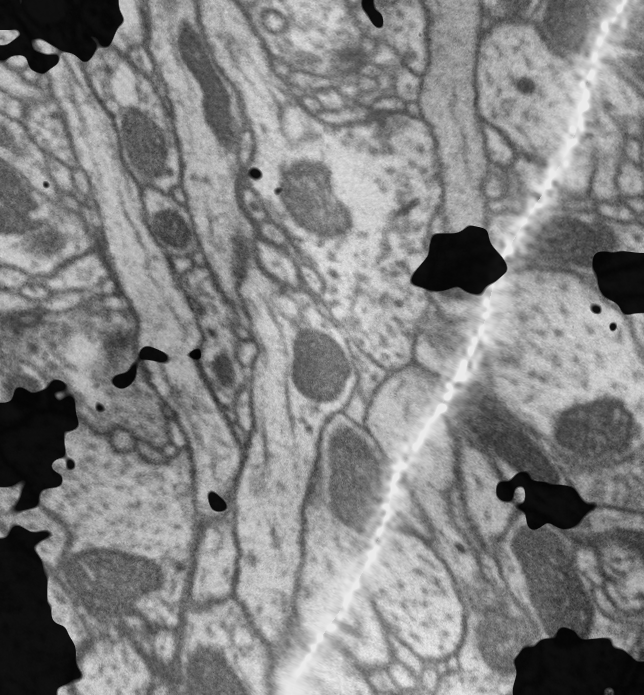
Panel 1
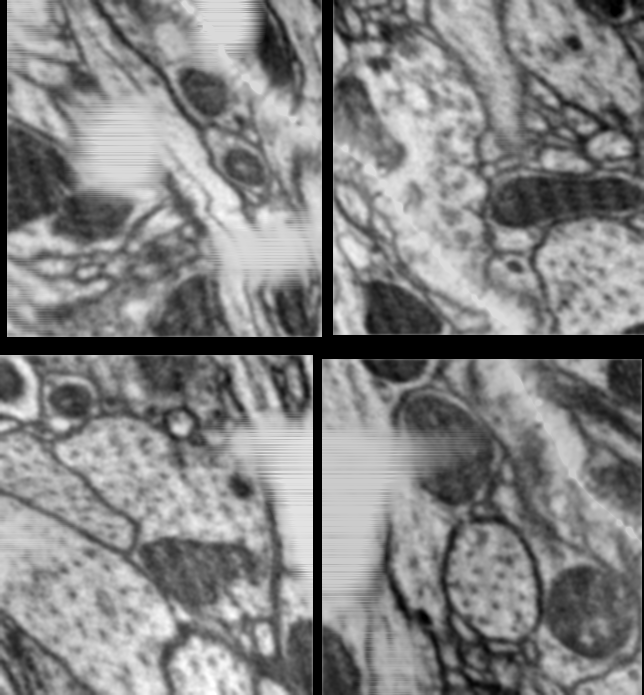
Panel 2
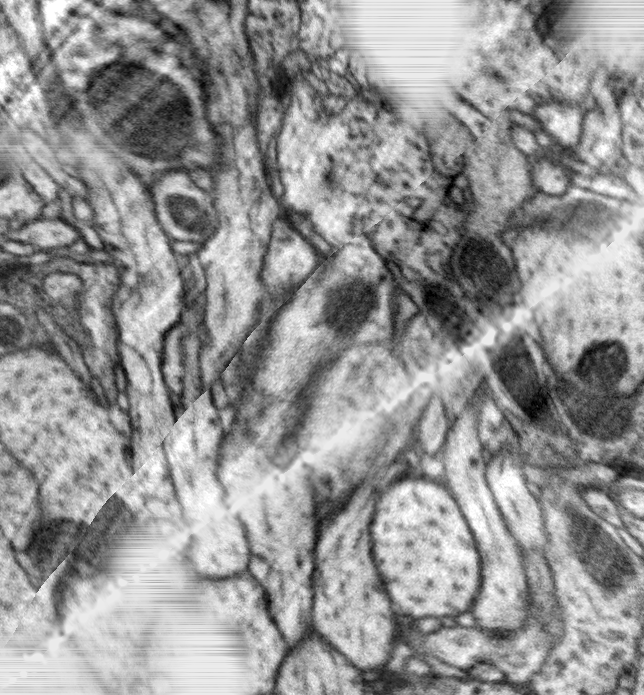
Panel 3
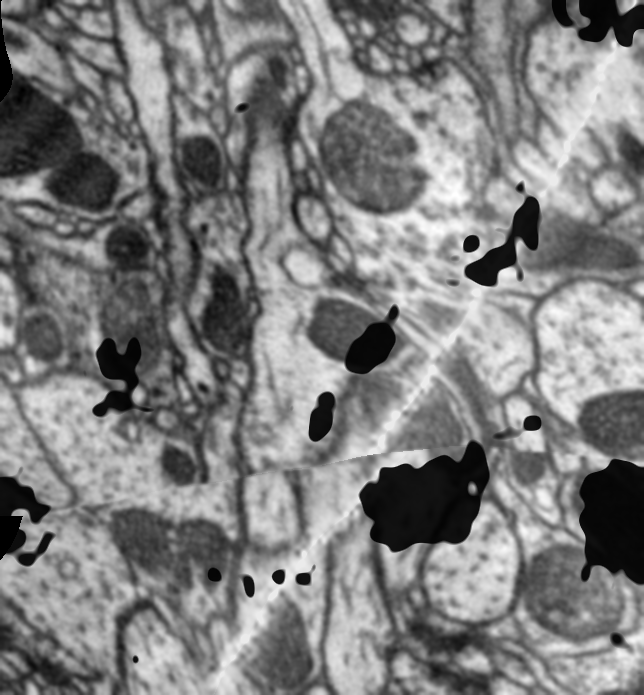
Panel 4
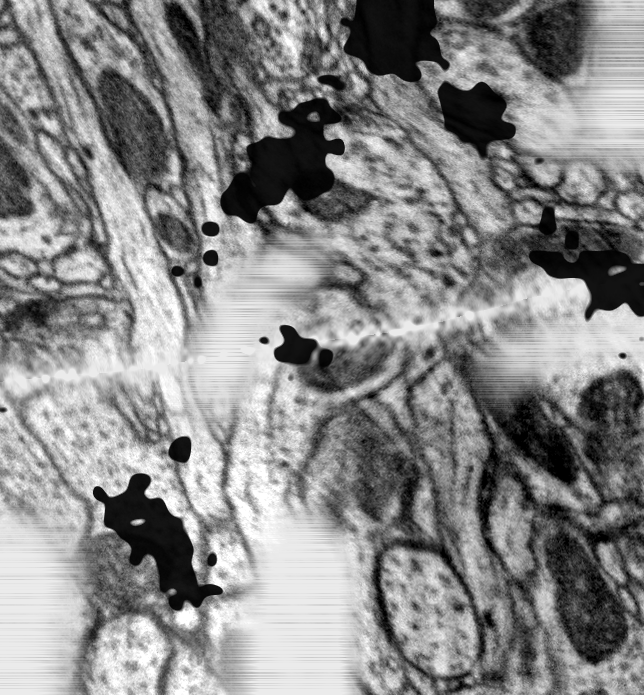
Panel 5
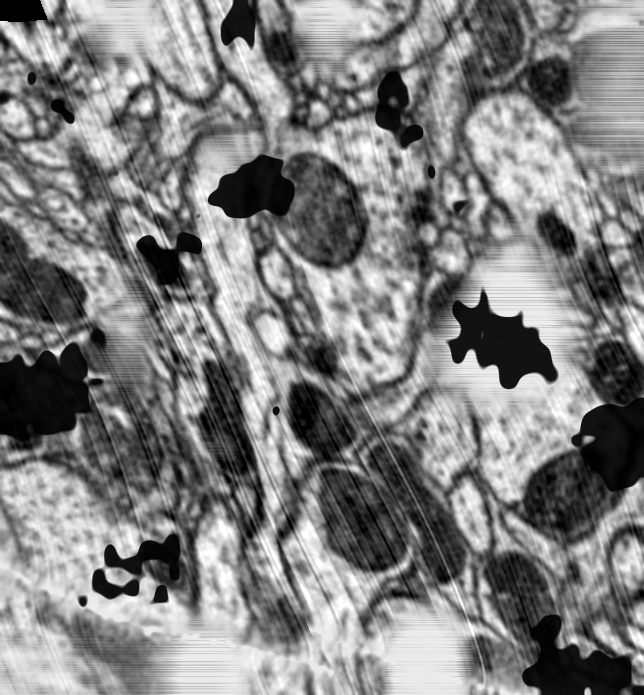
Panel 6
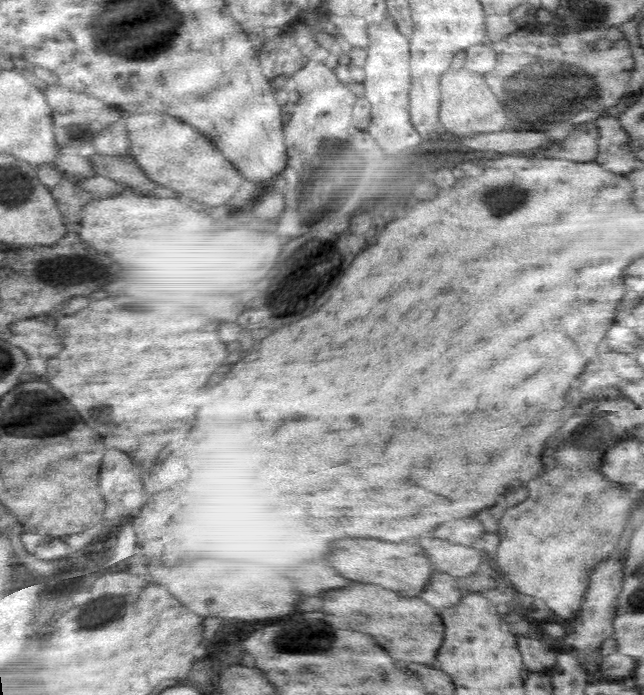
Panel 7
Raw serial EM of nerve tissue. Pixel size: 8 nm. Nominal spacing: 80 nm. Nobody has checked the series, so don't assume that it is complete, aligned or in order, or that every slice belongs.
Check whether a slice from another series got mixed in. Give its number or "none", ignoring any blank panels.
7

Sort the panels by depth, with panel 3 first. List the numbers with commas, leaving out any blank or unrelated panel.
3, 5, 1, 2, 4, 6

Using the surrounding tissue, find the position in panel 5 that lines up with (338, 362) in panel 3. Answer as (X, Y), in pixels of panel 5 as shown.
(324, 409)

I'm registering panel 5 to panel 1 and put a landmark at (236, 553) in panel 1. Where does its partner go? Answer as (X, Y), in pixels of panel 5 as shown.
(245, 539)

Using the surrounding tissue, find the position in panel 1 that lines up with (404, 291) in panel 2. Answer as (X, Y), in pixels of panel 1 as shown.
(327, 337)

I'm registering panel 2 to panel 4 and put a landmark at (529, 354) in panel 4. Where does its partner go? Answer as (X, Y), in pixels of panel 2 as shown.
(540, 308)

